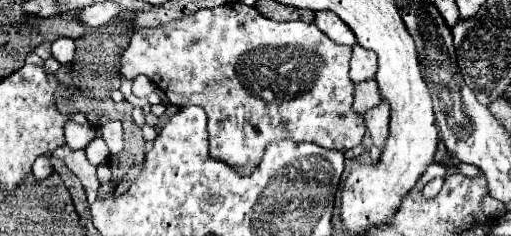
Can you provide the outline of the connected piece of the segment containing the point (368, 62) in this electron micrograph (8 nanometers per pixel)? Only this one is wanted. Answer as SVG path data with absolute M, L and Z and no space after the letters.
M359 44L353 48L353 56L351 56L351 72L349 78L359 84L363 80L371 80L377 72L377 56L371 50L361 48Z

